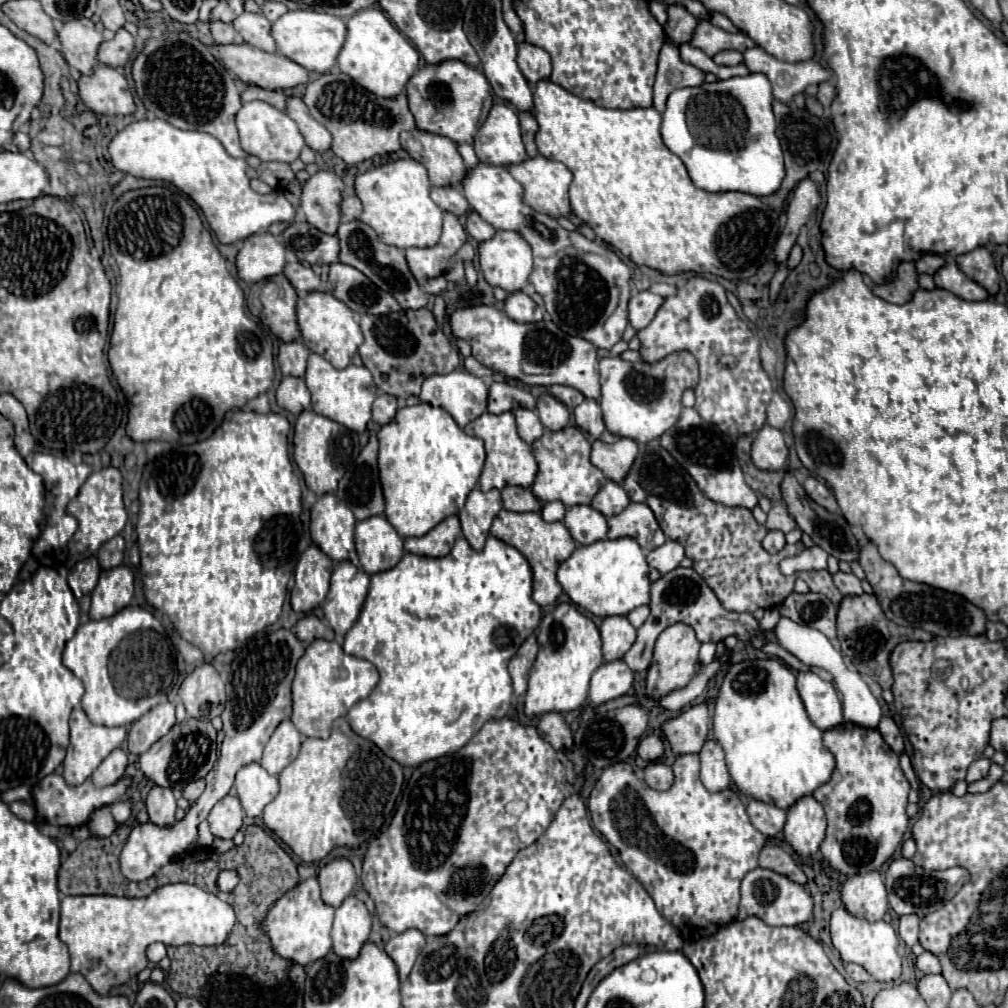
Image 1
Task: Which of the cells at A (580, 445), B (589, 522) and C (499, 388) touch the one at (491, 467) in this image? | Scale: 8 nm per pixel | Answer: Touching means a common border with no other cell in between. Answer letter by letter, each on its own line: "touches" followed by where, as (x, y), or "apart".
A: touches (536, 463)
B: apart
C: touches (498, 413)

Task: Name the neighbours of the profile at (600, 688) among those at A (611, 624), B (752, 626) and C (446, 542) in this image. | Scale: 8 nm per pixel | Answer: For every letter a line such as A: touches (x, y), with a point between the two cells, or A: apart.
A: touches (613, 659)
B: touches (628, 665)
C: apart

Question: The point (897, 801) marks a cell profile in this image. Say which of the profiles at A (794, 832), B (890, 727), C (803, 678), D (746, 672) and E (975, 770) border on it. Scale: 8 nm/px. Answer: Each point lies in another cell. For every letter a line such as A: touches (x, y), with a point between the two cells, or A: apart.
A: touches (825, 821)
B: touches (886, 742)
C: touches (834, 726)
D: touches (834, 762)
E: apart

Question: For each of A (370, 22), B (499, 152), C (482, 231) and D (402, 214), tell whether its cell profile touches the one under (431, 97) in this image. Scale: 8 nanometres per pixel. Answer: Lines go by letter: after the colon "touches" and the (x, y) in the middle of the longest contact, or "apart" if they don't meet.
A: touches (411, 77)
B: touches (480, 122)
C: apart
D: apart

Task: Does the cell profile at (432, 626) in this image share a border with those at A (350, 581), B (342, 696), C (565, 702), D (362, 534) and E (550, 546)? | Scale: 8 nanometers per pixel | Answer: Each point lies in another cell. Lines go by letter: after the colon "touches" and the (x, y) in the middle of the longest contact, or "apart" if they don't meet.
A: touches (360, 611)
B: touches (372, 665)
C: touches (539, 622)
D: touches (390, 568)
E: touches (526, 561)

